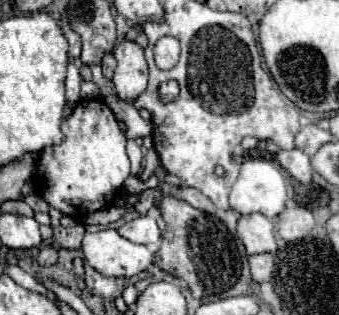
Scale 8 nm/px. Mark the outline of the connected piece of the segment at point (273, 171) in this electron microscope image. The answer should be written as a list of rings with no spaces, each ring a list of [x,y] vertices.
[[[250,158],[242,164],[238,180],[234,182],[232,192],[230,192],[232,210],[240,214],[260,212],[268,218],[276,218],[284,210],[286,200],[288,200],[288,178],[278,162],[270,158]]]

